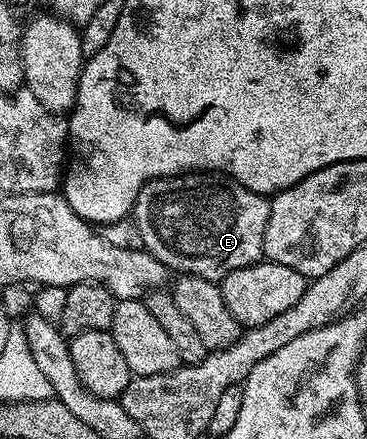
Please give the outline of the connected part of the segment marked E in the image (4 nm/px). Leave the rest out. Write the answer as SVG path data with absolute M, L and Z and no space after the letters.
M179 173L176 177L158 177L138 192L132 210L132 222L138 228L141 248L152 254L167 270L178 275L200 275L200 279L220 283L232 271L240 271L240 267L255 265L263 260L264 227L268 223L270 203L269 196L244 187L236 178L224 173Z

